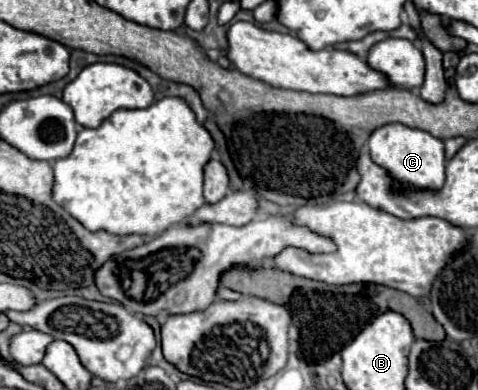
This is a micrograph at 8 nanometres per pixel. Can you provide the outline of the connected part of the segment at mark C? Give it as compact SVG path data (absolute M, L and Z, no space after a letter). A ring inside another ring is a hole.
M391 123L375 129L367 143L371 159L383 167L391 177L391 187L397 193L403 191L439 191L445 181L445 149L443 141L427 131L411 129L407 125Z

